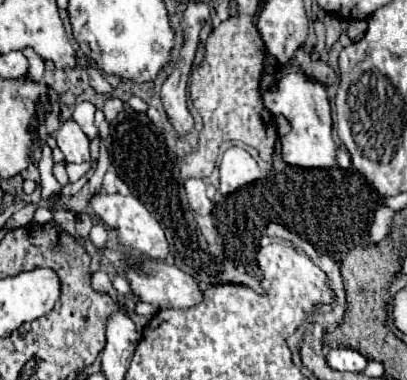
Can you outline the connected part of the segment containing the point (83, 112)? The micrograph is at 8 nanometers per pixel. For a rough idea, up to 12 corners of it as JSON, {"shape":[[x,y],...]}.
{"shape":[[79,102],[73,120],[81,124],[91,140],[99,134],[93,122],[93,102]]}

